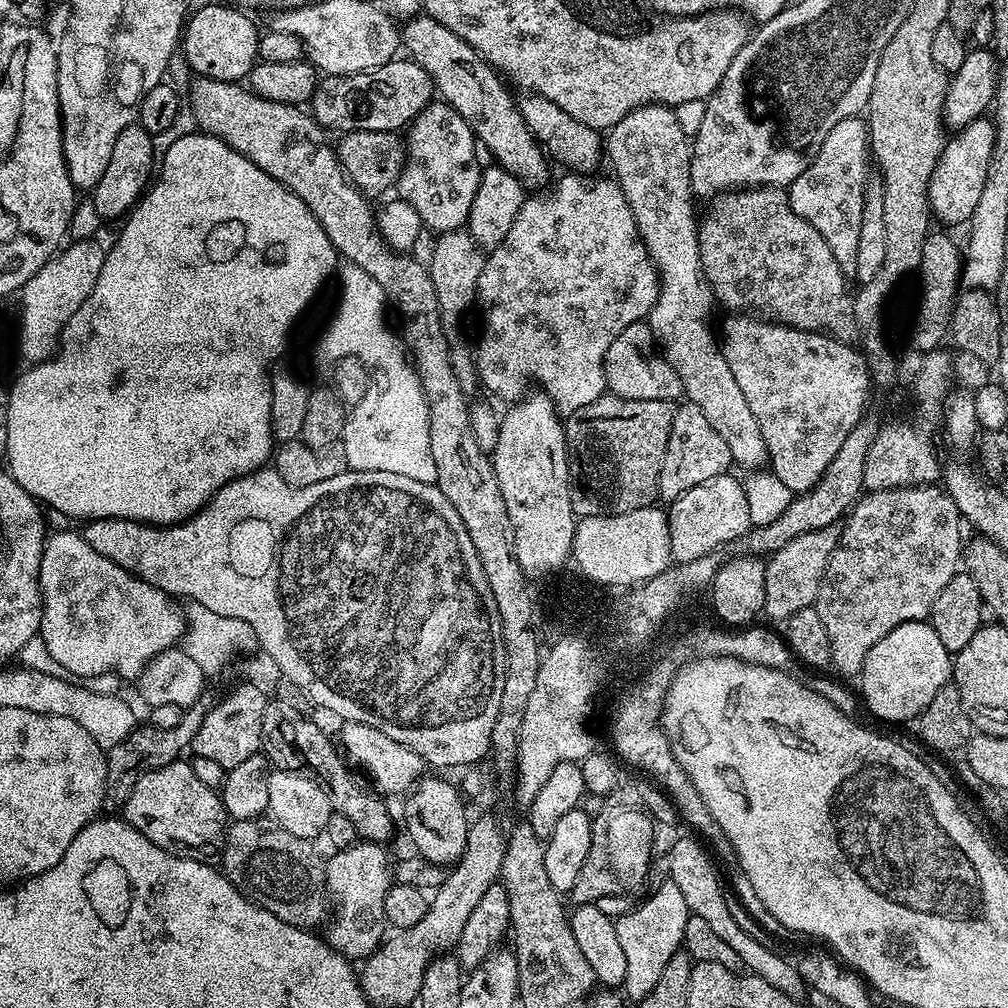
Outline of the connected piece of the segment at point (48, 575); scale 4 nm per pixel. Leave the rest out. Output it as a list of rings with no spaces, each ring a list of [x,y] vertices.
[[[79,531],[76,532],[56,532],[47,537],[42,550],[42,558],[40,559],[40,599],[44,601],[44,609],[42,610],[42,618],[40,619],[39,639],[44,639],[44,648],[48,651],[48,656],[56,664],[61,664],[68,673],[73,677],[82,678],[80,676],[100,676],[103,672],[117,672],[124,680],[135,681],[142,669],[149,664],[151,660],[158,654],[162,654],[167,648],[177,647],[181,643],[182,637],[186,632],[186,612],[183,607],[179,608],[177,601],[169,596],[167,592],[158,590],[154,586],[150,586],[139,576],[131,576],[126,570],[122,570],[122,566],[118,566],[114,562],[110,562],[110,558],[106,558],[102,554],[98,554],[98,550],[94,550],[94,546],[90,546],[90,542],[86,542],[83,535]]]

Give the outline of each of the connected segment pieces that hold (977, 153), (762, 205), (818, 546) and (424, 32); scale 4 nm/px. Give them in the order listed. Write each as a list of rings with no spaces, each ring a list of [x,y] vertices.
[[[981,118],[970,122],[965,128],[947,137],[942,154],[938,158],[938,166],[934,166],[934,174],[930,174],[928,183],[928,206],[933,217],[936,216],[944,224],[967,225],[974,214],[974,206],[978,206],[978,198],[982,198],[982,186],[986,186],[986,170],[990,166],[990,158],[994,154],[996,126],[991,119]]]
[[[745,186],[739,190],[729,190],[719,193],[711,197],[708,209],[705,210],[704,216],[699,217],[698,231],[696,233],[696,241],[700,244],[700,270],[704,281],[712,287],[712,295],[715,303],[720,304],[732,314],[761,314],[765,312],[765,317],[771,318],[778,324],[789,324],[792,328],[797,328],[803,332],[823,332],[825,336],[835,336],[836,339],[845,342],[856,342],[861,339],[860,327],[856,324],[856,315],[854,314],[854,306],[852,305],[853,297],[848,296],[848,288],[844,285],[844,272],[840,269],[841,261],[832,253],[830,246],[826,246],[826,238],[822,238],[822,234],[818,234],[818,230],[814,230],[814,226],[810,226],[810,222],[806,222],[798,214],[794,214],[794,210],[788,201],[788,193],[780,186]]]
[[[836,526],[810,530],[806,534],[798,534],[782,550],[771,553],[764,565],[766,574],[766,594],[764,598],[765,617],[783,622],[790,618],[790,614],[798,614],[798,610],[811,608],[815,605],[818,586],[826,574],[826,566],[840,540],[841,529]]]
[[[427,14],[413,16],[403,25],[402,48],[414,63],[426,70],[439,99],[462,114],[483,151],[485,148],[499,167],[514,174],[514,178],[532,190],[543,189],[549,183],[550,160],[545,149],[523,121],[517,99],[508,93],[500,74],[487,60],[483,60],[465,40],[458,38],[458,34]]]

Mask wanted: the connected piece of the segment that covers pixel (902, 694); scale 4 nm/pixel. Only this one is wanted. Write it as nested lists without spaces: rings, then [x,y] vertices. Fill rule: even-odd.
[[[906,622],[890,630],[890,634],[866,654],[864,668],[858,677],[859,695],[862,700],[864,695],[869,710],[878,719],[911,722],[928,705],[930,698],[950,683],[953,663],[953,657],[946,646],[942,646],[938,634],[934,634],[931,623]]]

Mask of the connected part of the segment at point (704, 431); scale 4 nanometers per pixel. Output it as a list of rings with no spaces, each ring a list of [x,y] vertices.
[[[681,403],[674,414],[670,438],[666,442],[666,454],[662,458],[659,499],[665,502],[674,501],[686,494],[686,490],[694,490],[694,486],[710,482],[710,478],[723,476],[732,467],[730,449],[718,435],[718,430],[710,426],[706,414],[702,414],[702,410],[694,403]]]

